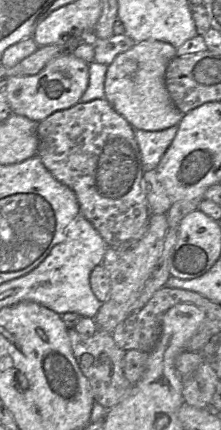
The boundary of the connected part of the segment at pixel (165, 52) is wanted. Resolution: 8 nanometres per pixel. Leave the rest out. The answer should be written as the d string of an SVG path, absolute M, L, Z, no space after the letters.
M145 40L118 54L107 66L105 98L133 128L162 130L178 124L181 120L183 113L171 100L165 85L166 67L176 55L177 49L169 43Z

